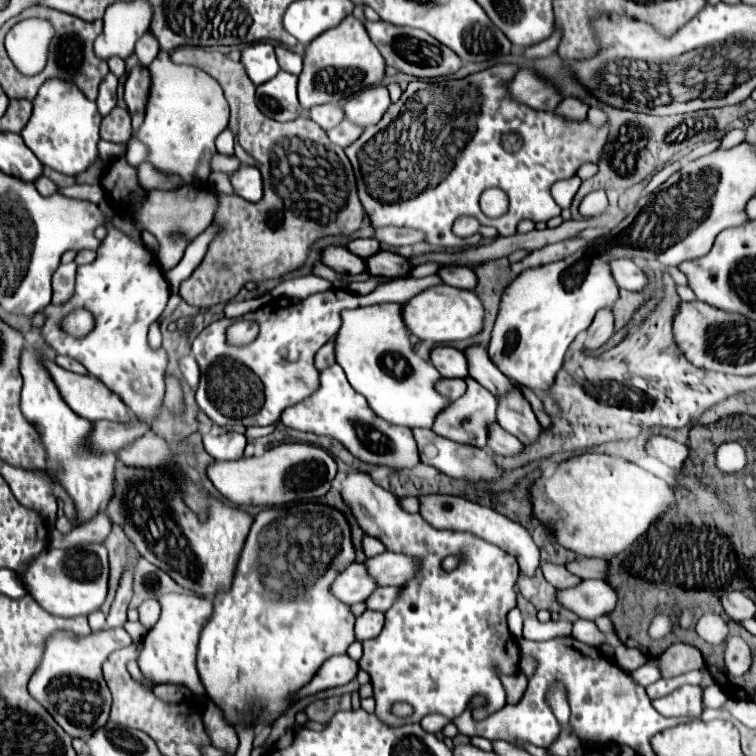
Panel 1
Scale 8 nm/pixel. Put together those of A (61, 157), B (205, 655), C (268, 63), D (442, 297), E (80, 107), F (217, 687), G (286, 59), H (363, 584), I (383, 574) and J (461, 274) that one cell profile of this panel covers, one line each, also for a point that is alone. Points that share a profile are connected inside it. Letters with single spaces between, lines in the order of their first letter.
A E
B F
C
D
G
H
I
J

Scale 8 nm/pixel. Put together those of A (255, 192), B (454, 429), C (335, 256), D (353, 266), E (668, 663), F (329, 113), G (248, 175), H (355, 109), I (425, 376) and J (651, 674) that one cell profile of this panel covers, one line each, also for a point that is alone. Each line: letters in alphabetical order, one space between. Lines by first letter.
A G
B
C D
E
F
H
I
J

